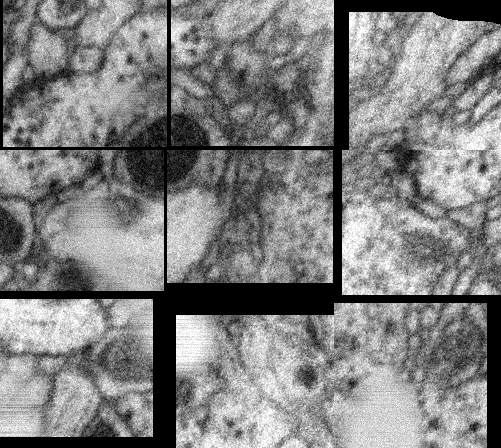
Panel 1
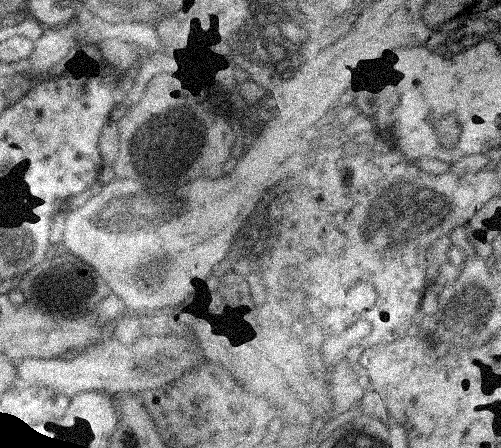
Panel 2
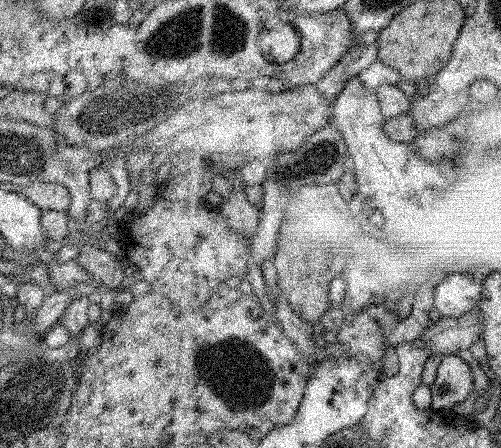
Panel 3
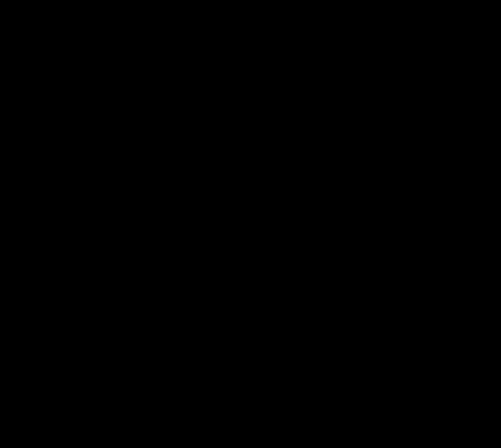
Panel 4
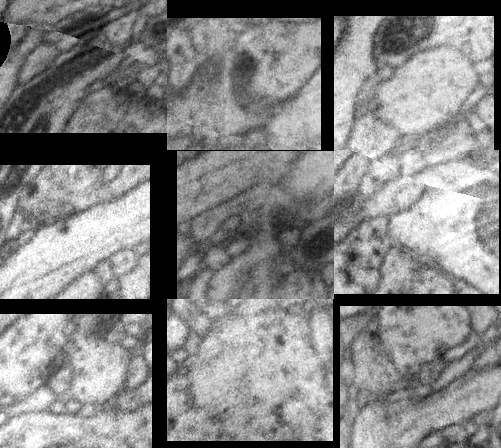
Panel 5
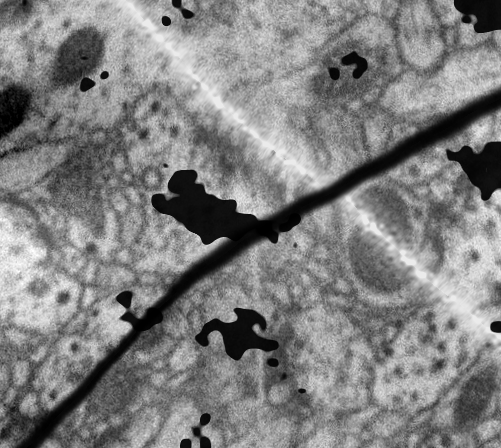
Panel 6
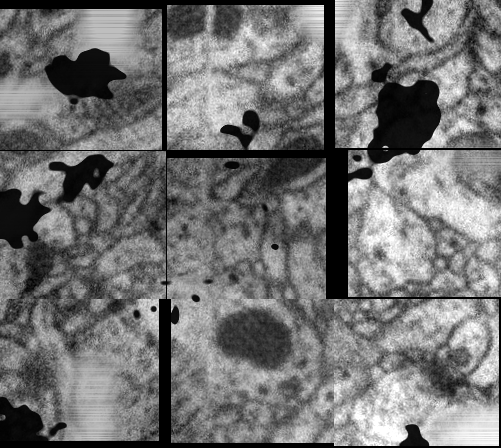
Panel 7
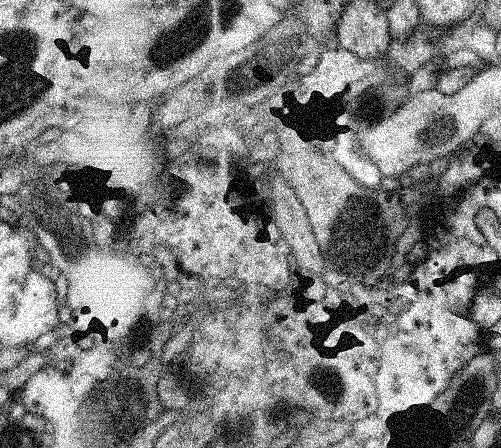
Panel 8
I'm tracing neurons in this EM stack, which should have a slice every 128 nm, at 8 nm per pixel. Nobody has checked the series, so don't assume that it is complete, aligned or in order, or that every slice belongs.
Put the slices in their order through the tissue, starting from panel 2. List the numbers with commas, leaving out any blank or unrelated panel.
2, 1, 6, 8, 3, 7, 5

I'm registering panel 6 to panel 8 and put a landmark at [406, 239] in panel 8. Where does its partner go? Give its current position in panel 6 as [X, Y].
[422, 240]

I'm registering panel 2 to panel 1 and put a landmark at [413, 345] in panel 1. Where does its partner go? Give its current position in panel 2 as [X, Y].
[428, 293]

